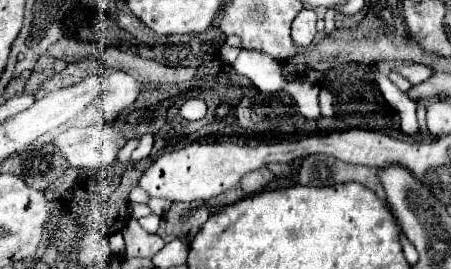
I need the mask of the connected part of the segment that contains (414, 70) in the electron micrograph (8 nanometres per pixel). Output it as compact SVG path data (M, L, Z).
M411 63L407 67L397 69L397 73L401 73L403 77L407 77L411 81L411 85L419 85L419 83L427 81L433 75L433 69L427 67L427 65L421 65L421 63Z

